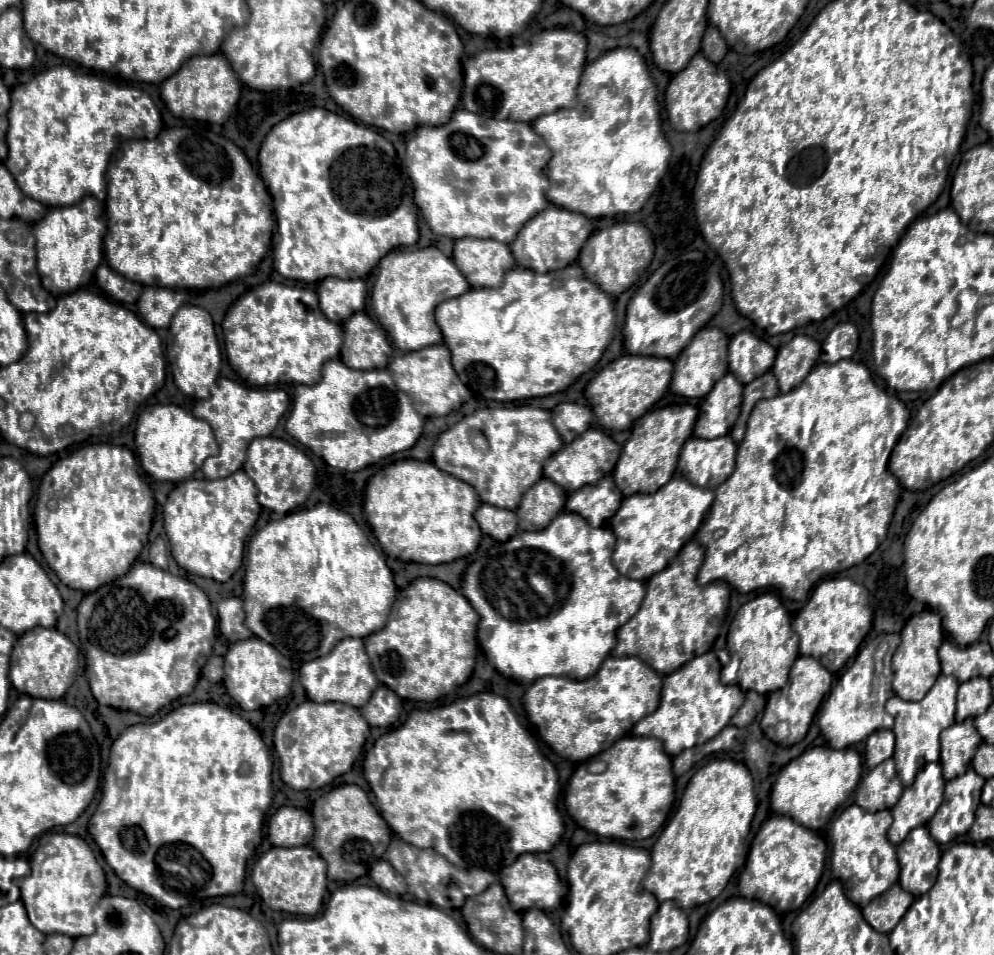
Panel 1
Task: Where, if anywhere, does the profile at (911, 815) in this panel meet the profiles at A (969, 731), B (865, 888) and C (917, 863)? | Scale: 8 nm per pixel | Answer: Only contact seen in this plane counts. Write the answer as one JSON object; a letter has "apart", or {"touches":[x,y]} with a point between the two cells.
{"A":{"touches":[942,771]},"B":{"touches":[888,829]},"C":{"touches":[909,832]}}

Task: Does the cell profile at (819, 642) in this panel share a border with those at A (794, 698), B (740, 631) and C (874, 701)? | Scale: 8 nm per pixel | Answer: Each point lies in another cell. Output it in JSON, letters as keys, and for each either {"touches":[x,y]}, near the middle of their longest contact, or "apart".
{"A":{"touches":[819,662]},"B":{"touches":[796,634]},"C":{"touches":[848,663]}}

